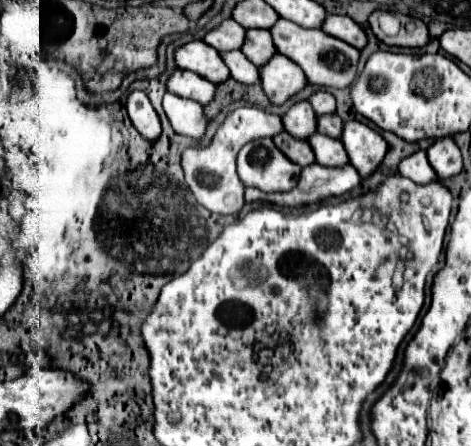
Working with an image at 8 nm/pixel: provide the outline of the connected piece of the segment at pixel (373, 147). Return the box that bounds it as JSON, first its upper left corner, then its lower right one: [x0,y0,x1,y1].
[340,121,388,177]

